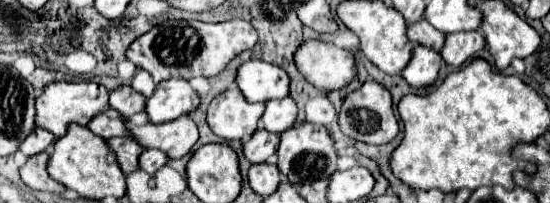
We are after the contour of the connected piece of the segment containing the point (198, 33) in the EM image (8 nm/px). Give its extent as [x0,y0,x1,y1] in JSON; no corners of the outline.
[127,19,257,83]

